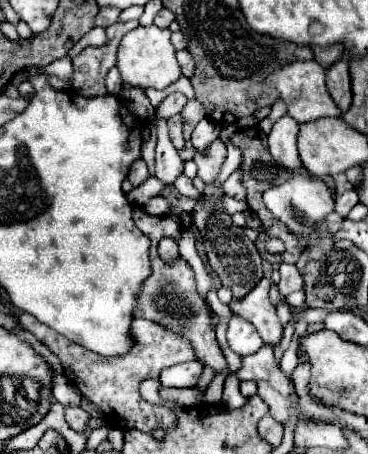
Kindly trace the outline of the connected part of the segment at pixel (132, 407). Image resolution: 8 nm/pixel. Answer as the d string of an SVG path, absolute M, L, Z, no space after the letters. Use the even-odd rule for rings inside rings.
M27 312L19 314L19 322L25 330L33 332L37 336L37 340L43 342L53 354L59 356L67 378L79 388L79 392L87 400L91 400L93 404L97 404L103 410L103 414L107 416L105 420L109 424L119 426L119 428L125 426L125 430L141 430L141 432L151 432L153 428L165 430L175 424L175 414L169 408L153 406L139 396L139 384L147 378L159 378L159 372L167 366L193 360L193 348L185 338L173 334L169 328L163 328L155 322L135 318L131 322L133 350L129 350L129 354L125 354L125 356L105 358L101 354L93 354L93 352L85 350L83 346L71 342L69 338L65 338L59 332L55 332L53 328L41 324L37 318L33 318Z

